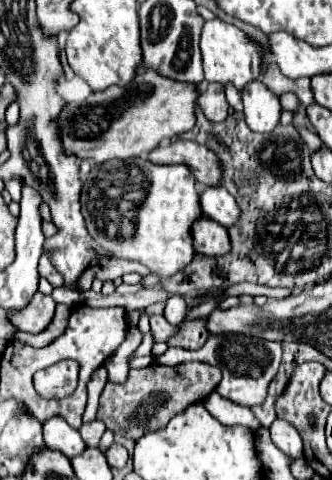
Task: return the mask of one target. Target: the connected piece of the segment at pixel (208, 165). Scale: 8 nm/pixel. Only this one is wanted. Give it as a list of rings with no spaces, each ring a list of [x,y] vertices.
[[[177,140],[169,146],[159,146],[149,154],[149,162],[153,164],[187,164],[193,172],[195,180],[203,186],[217,186],[221,184],[221,168],[217,156],[197,144],[187,140]]]

